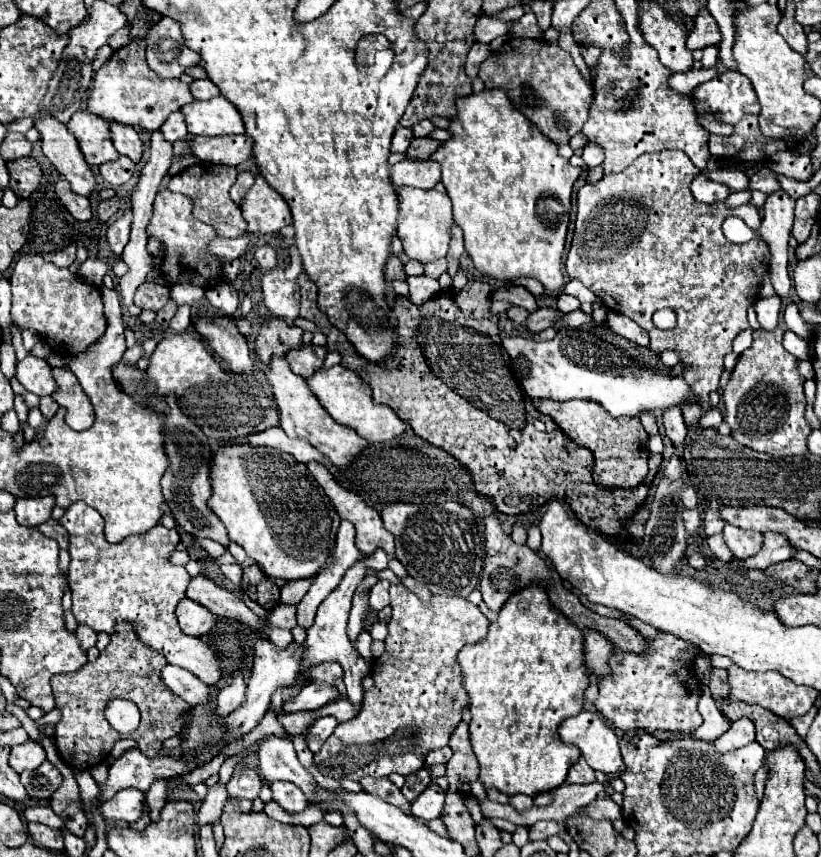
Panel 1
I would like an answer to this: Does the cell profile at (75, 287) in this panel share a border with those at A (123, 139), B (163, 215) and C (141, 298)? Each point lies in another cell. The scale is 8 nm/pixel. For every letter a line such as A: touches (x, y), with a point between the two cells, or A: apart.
A: apart
B: apart
C: apart

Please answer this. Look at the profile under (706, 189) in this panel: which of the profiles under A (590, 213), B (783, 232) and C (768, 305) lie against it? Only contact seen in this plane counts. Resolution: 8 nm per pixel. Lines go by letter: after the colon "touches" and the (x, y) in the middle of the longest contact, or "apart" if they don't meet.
A: touches (695, 197)
B: apart
C: apart

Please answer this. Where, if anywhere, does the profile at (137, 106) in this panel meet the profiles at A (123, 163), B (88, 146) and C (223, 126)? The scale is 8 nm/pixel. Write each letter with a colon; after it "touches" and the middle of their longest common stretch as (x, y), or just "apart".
A: apart
B: touches (95, 114)
C: touches (185, 104)

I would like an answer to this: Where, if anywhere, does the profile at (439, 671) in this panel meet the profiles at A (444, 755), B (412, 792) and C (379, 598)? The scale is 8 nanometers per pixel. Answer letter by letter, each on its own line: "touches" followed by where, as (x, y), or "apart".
A: touches (430, 751)
B: touches (415, 773)
C: touches (389, 595)

